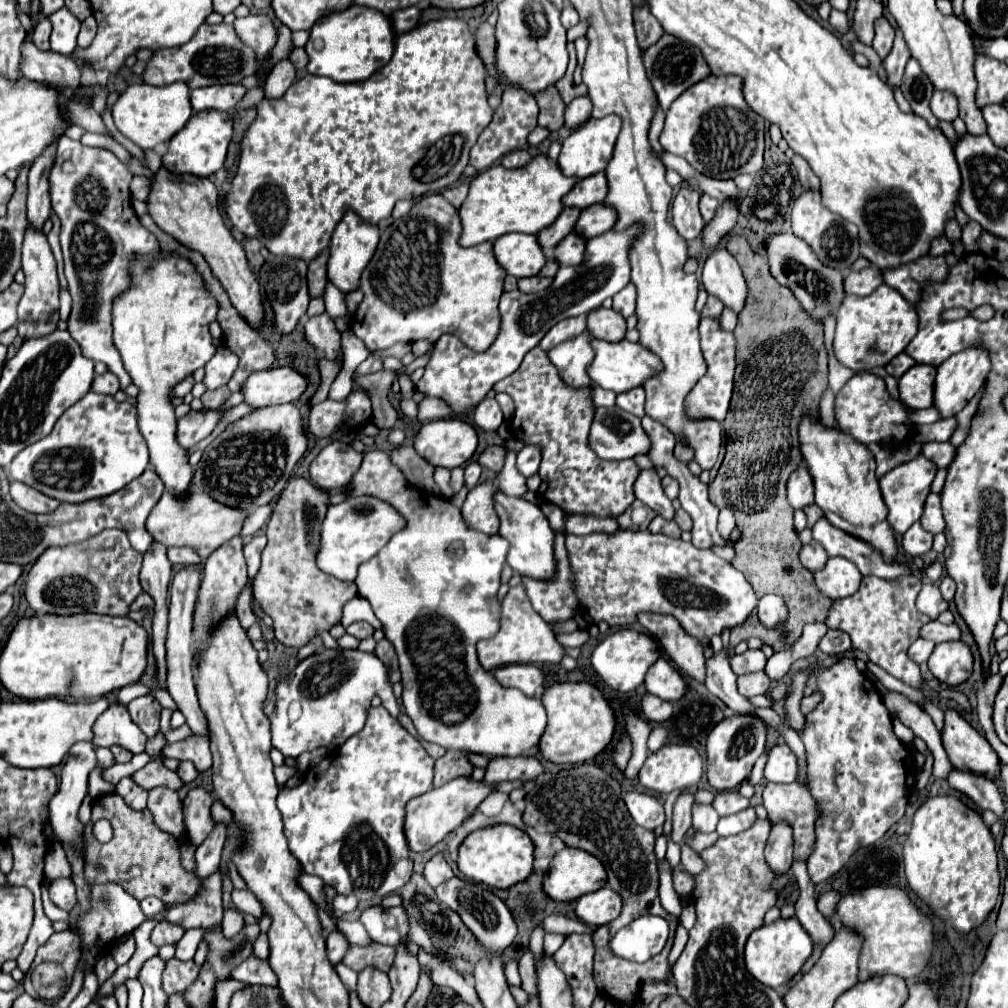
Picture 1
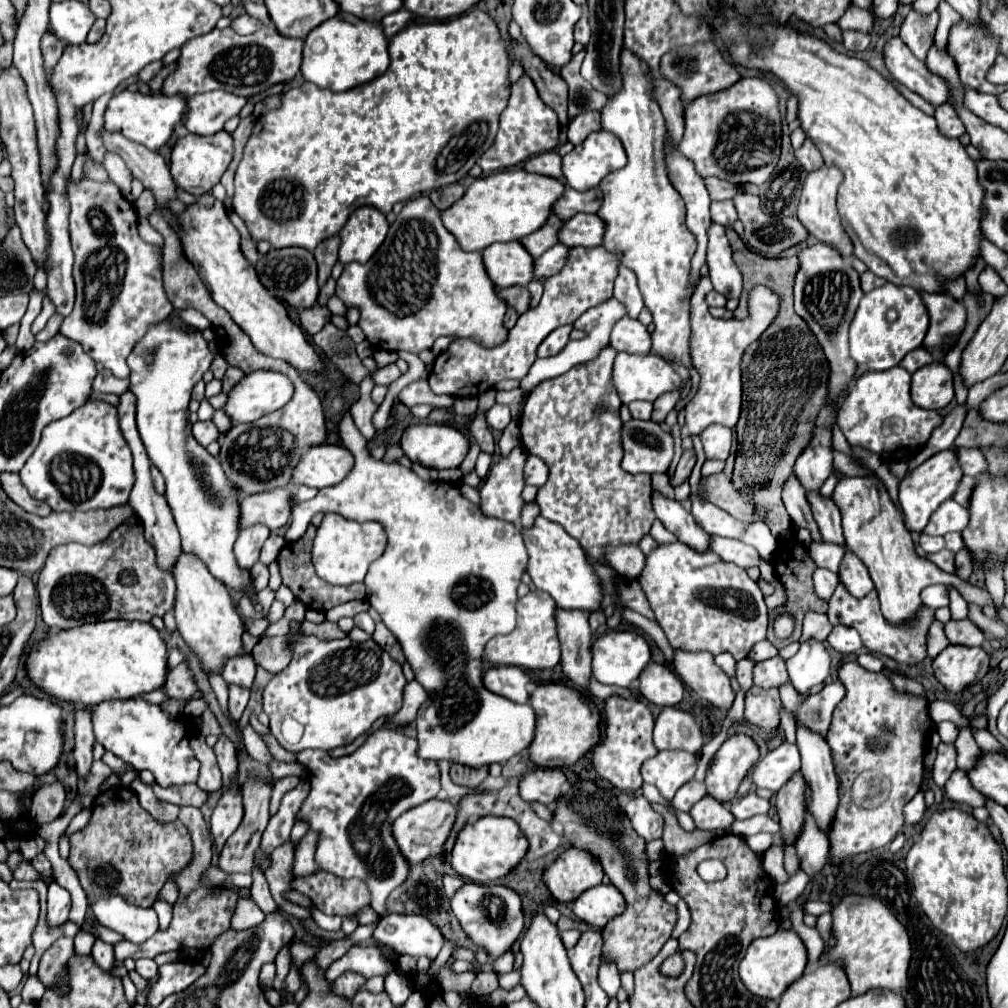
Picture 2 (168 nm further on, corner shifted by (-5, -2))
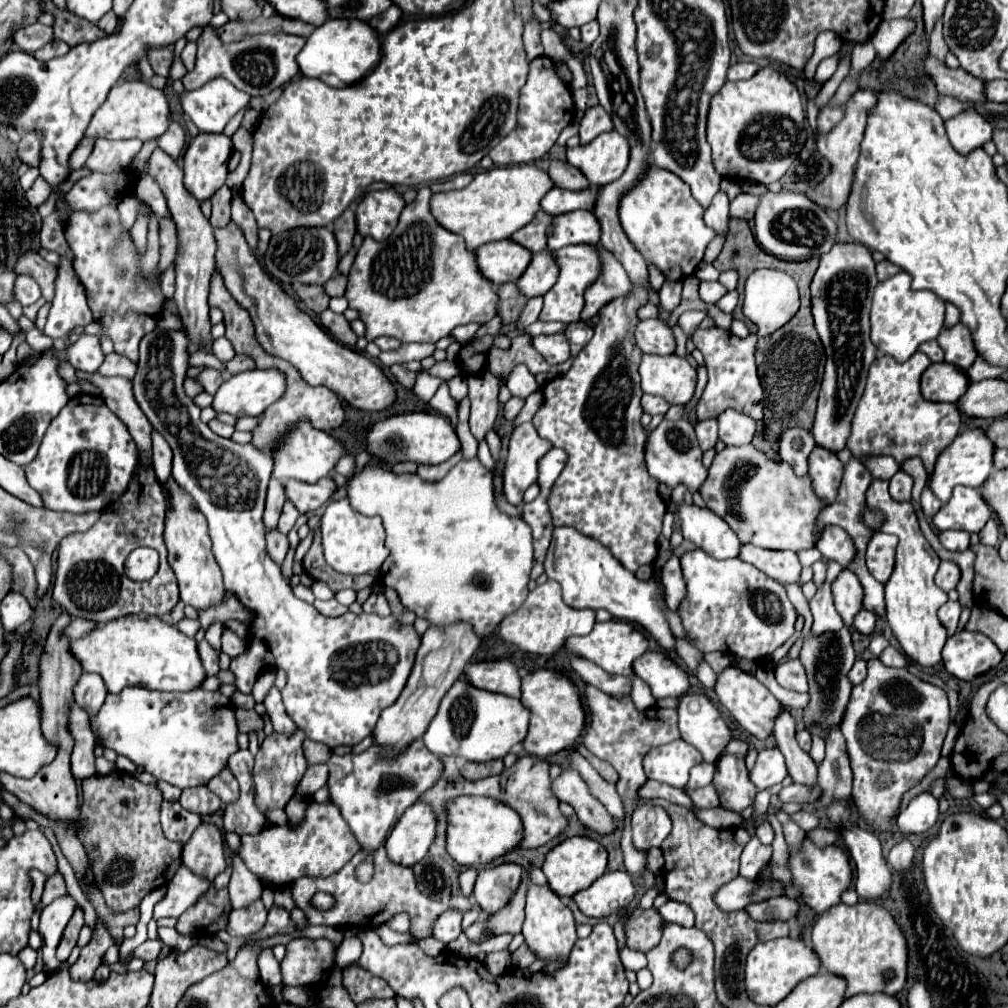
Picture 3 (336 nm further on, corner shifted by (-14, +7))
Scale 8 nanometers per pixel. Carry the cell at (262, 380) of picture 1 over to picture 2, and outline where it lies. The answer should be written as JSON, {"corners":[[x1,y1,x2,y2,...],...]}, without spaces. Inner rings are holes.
{"corners":[[257,370,251,374,245,374,231,390,229,390,229,400,223,406,223,412,237,424,241,422,253,422,265,414,271,414,279,408,283,408,291,396,293,396,293,384,287,376,279,374,279,372,271,372,271,370]]}

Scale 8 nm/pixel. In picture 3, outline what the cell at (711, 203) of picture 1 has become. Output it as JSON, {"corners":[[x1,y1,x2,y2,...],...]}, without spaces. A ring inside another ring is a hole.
{"corners":[[740,193,730,201,730,217,740,217,740,219,752,219,754,209,756,209,758,197]]}

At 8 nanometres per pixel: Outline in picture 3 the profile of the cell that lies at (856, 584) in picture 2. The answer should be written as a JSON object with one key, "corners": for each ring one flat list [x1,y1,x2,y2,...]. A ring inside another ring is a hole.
{"corners":[[874,533,868,549,866,549,866,565,870,575,880,581,886,583,892,567,894,567,894,541,896,537,890,537,886,533]]}

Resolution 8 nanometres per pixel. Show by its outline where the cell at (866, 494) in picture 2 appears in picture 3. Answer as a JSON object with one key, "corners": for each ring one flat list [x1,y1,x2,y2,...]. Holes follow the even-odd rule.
{"corners":[[874,479,866,491,866,507,870,511,882,511,884,523,878,529,880,533,890,533,898,537,896,555,894,555,894,571,886,583,886,609,888,609,888,625,894,633,894,637,900,641,904,653,924,665,932,667,940,663,940,651,946,643,946,629,936,617,936,611,940,605,948,601,948,595,936,587,934,575,940,565,940,557,930,547,930,543,924,539,916,513,912,505,906,501,894,501,888,493,888,481]]}

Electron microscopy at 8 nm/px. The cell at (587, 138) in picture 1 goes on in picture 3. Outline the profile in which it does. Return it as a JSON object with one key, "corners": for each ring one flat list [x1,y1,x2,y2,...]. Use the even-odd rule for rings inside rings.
{"corners":[[618,131,600,133,586,145,566,151,570,165,578,167,590,185,608,185,622,177,630,161,630,143]]}

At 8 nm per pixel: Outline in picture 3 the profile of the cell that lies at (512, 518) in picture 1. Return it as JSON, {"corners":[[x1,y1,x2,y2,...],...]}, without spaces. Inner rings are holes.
{"corners":[[556,527,552,535,552,545,544,559,544,573,548,579,560,583,566,605,574,609,606,609,612,617,640,623,644,629,652,633,652,637,668,651,674,651,674,635,662,615,662,597,656,589,656,583,638,581,634,573,622,569,618,561,614,561,612,553,602,547,598,541,576,533,574,527]]}

